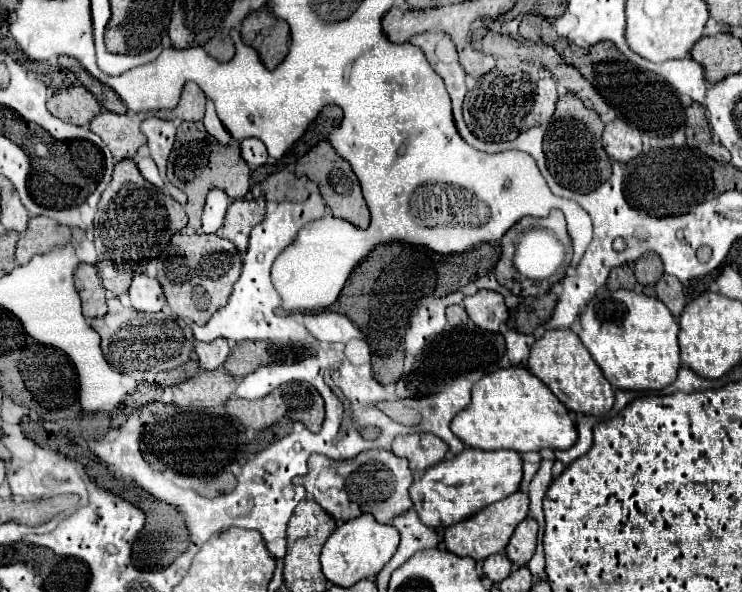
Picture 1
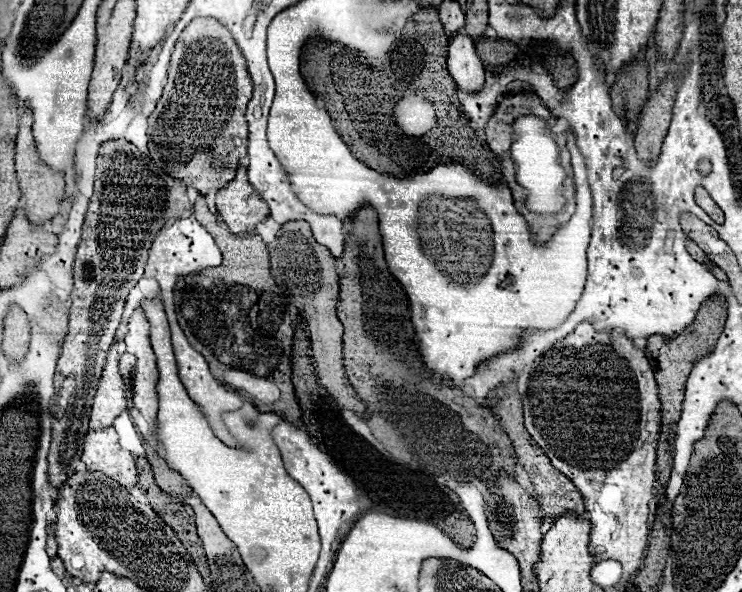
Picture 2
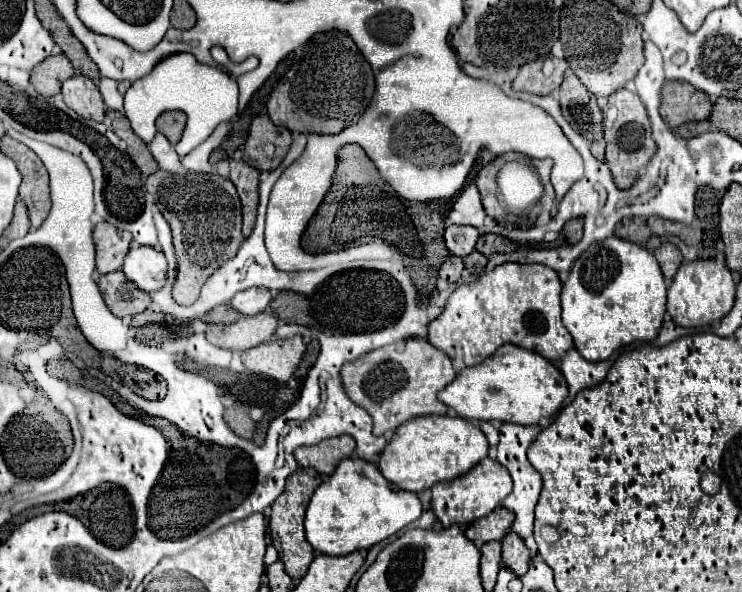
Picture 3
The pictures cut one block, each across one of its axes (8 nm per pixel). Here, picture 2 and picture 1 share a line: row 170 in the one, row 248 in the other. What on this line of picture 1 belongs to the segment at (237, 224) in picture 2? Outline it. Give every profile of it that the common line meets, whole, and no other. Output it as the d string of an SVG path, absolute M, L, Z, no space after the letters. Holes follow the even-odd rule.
M236 200L228 206L226 218L224 218L224 232L222 238L236 244L240 252L248 246L250 230L264 220L266 214L266 200Z

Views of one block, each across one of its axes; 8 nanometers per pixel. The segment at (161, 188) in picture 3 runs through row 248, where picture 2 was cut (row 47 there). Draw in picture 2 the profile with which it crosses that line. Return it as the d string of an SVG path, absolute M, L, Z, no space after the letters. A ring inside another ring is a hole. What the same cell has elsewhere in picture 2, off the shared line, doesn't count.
M194 18L174 46L168 84L148 118L152 160L162 162L172 178L182 180L198 192L208 192L210 182L218 182L212 184L216 190L224 188L226 182L234 180L238 162L246 156L248 124L244 112L250 96L252 82L246 60L230 32L214 18Z

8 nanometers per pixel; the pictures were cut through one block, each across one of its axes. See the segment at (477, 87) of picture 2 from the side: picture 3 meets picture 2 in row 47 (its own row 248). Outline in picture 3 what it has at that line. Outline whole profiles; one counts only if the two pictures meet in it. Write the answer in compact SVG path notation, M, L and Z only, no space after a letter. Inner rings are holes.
M448 226L444 232L446 246L456 256L468 256L478 240L478 230L474 226Z

